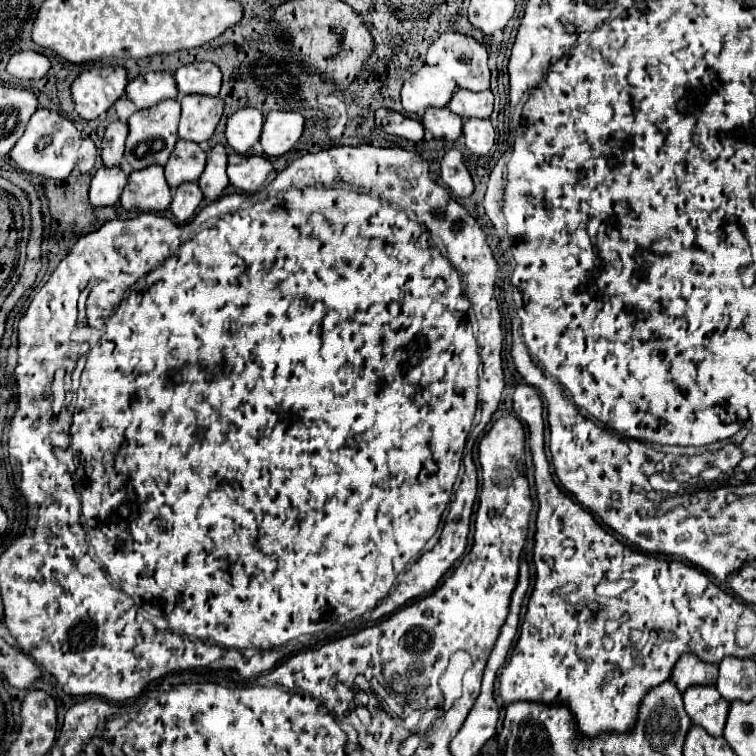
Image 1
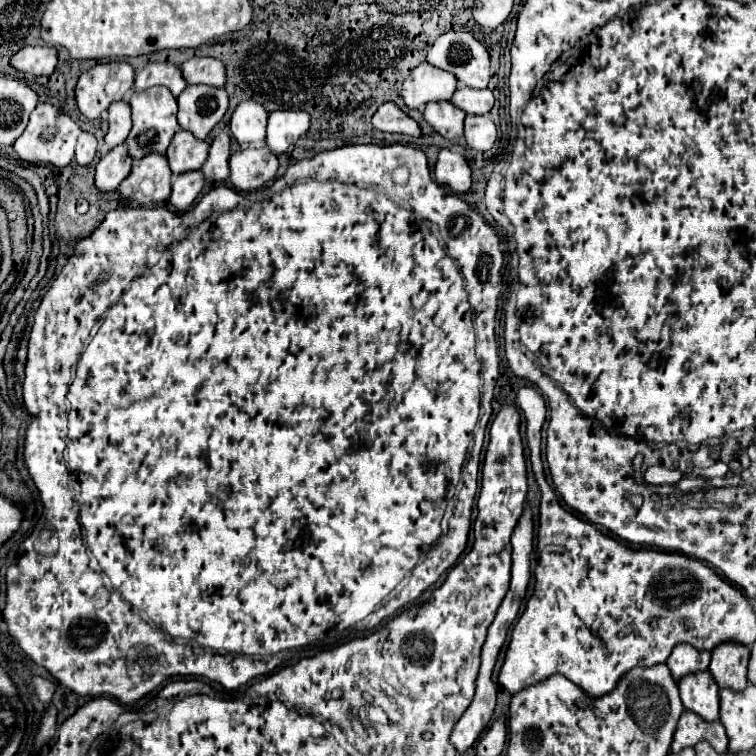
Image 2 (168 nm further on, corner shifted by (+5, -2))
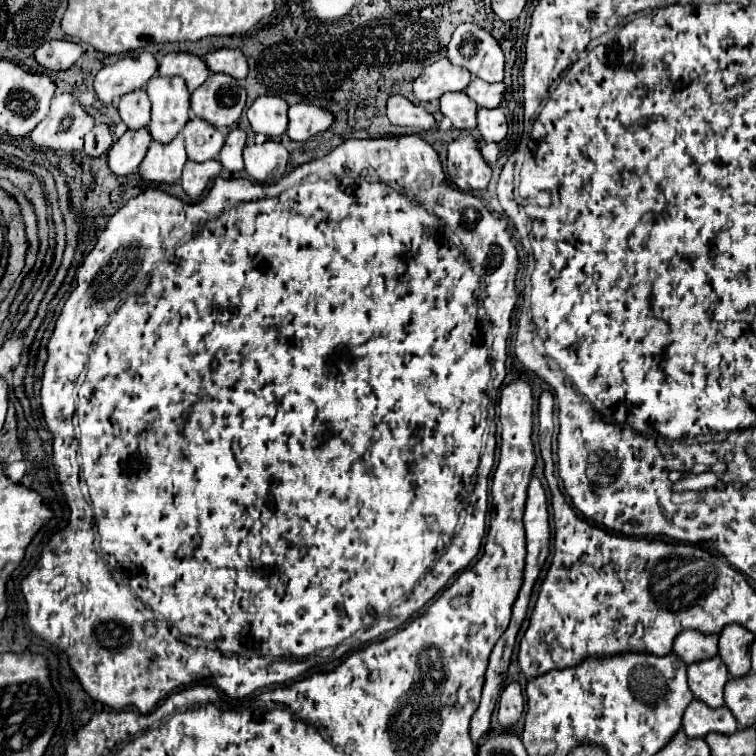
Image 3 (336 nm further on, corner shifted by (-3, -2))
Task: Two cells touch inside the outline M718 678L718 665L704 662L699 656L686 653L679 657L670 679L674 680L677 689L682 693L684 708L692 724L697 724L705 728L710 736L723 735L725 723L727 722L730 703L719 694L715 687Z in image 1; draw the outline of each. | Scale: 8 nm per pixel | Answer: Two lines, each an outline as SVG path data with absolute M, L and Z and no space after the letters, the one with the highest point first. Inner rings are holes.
M692 653L679 657L670 676L681 693L685 692L689 686L715 685L717 678L718 665L704 662L699 656Z
M714 685L689 686L682 693L684 708L692 724L705 728L710 736L723 735L730 703Z

